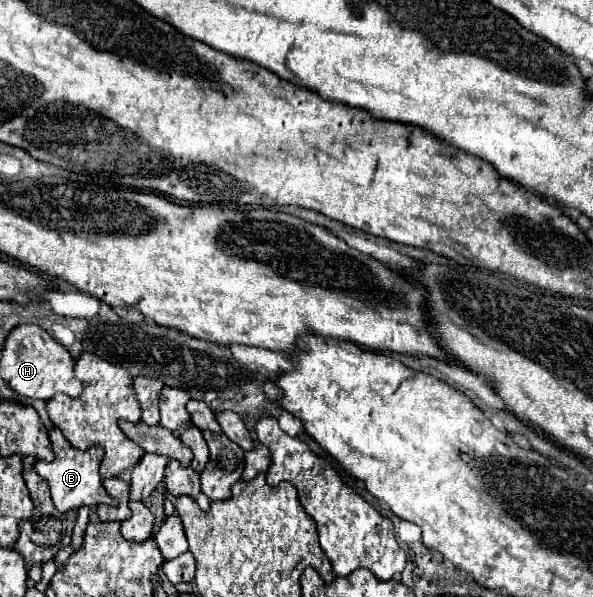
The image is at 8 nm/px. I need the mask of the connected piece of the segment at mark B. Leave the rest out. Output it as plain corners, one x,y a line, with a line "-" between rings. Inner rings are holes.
51,430
49,432
51,444
53,444
53,454
55,460
53,462
45,462
45,460
37,460
35,462
35,472
49,484
51,490
51,500
55,504
55,508
65,514
67,510
77,510
81,506
97,506
97,504
113,504
111,496
107,494
105,498
105,488
103,488
103,480
99,476
99,466
103,460
103,450
99,448
89,448
89,450
75,450
71,448
71,444
67,444
67,440
63,438
61,430

